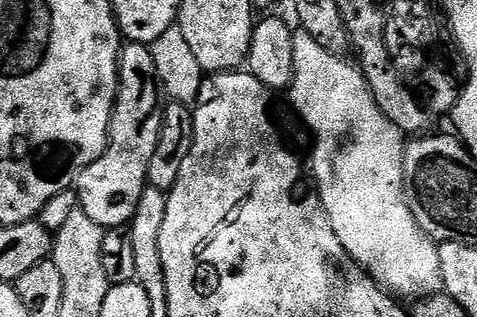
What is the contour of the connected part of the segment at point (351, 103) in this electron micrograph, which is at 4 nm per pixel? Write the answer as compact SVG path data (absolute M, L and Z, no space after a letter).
M302 28L295 30L295 39L293 40L293 80L289 87L289 92L290 94L292 93L292 103L290 102L290 105L293 107L296 115L303 119L304 126L313 135L313 141L317 148L317 172L313 175L313 182L317 187L319 199L323 201L323 207L333 224L333 232L337 236L337 240L341 240L341 244L347 249L347 255L355 262L358 262L384 290L395 296L400 296L399 294L415 294L414 296L438 294L443 284L438 245L435 239L429 237L423 231L421 224L417 224L417 220L407 203L407 198L403 195L403 148L405 145L405 135L402 130L399 130L383 115L381 108L373 100L371 90L367 87L367 82L363 78L362 70L359 69L358 65L351 63L350 66L347 62L349 61L346 57L334 55L333 52L329 52L323 48L321 44L317 44L308 31Z

